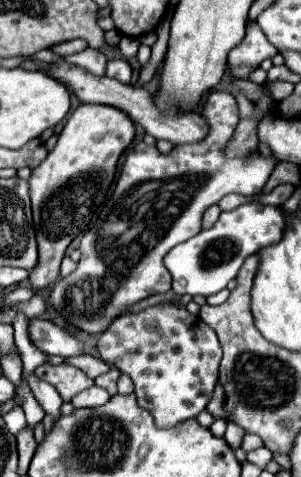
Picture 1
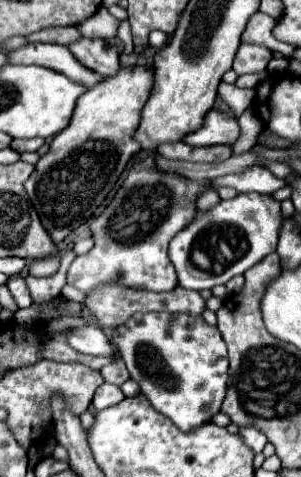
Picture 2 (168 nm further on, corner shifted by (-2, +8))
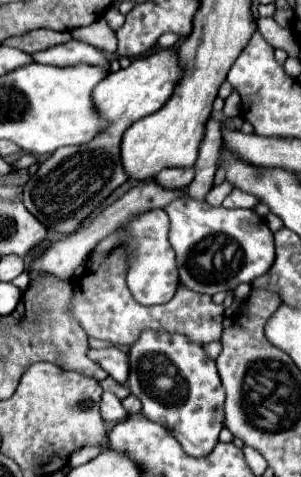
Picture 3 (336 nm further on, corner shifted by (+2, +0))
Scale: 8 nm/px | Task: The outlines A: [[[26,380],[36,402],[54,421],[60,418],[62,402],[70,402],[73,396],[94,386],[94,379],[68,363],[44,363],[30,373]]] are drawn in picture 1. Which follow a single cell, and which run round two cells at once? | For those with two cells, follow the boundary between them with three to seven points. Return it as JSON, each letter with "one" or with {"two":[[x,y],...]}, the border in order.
{"A":{"two":[[33,373],[50,383],[63,401]]}}

